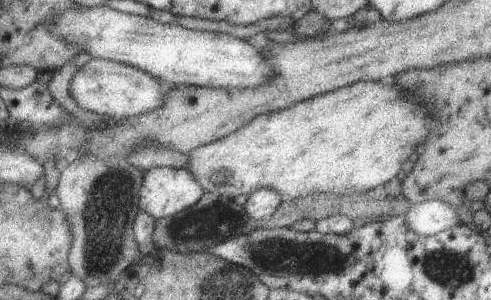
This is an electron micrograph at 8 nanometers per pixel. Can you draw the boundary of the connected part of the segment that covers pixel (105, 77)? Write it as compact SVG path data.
M90 59L74 72L68 87L70 97L84 110L100 113L114 119L148 114L164 106L168 85L152 74L121 62L106 59Z

